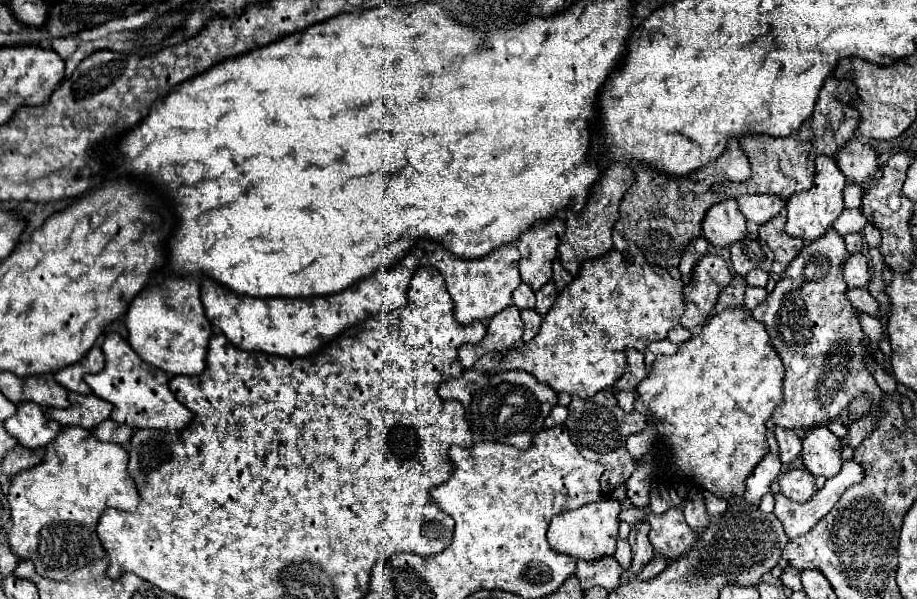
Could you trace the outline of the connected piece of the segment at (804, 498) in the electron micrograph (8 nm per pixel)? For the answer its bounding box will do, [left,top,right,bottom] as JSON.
[778,468,816,502]

